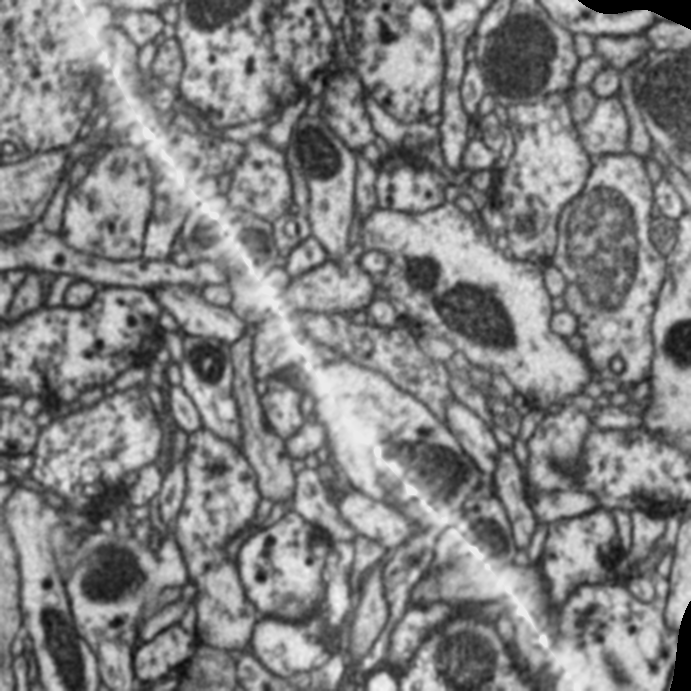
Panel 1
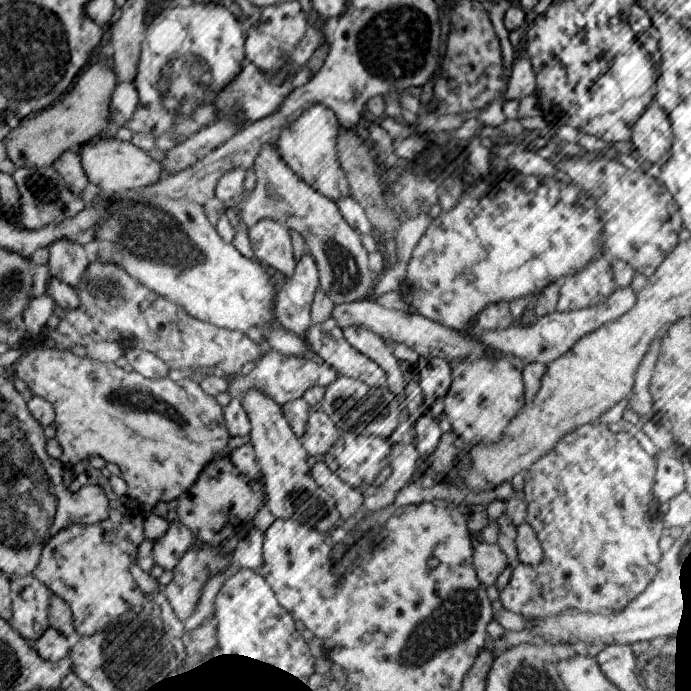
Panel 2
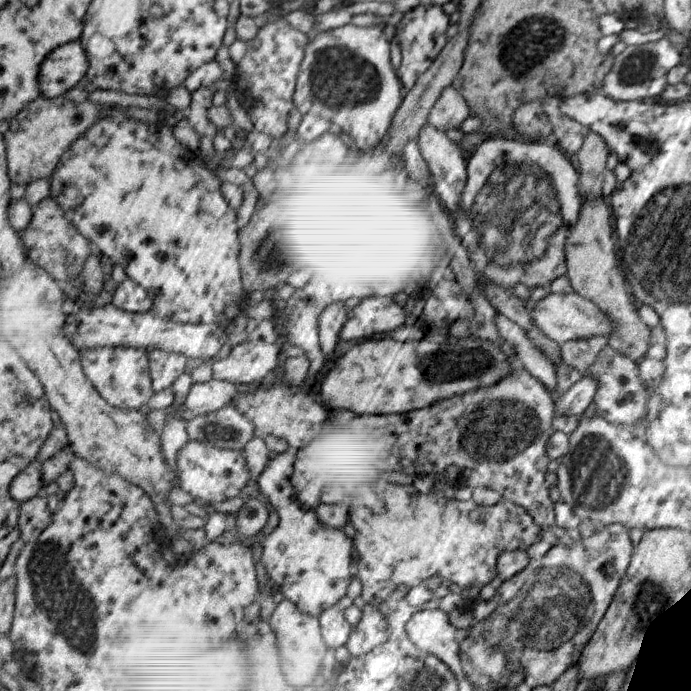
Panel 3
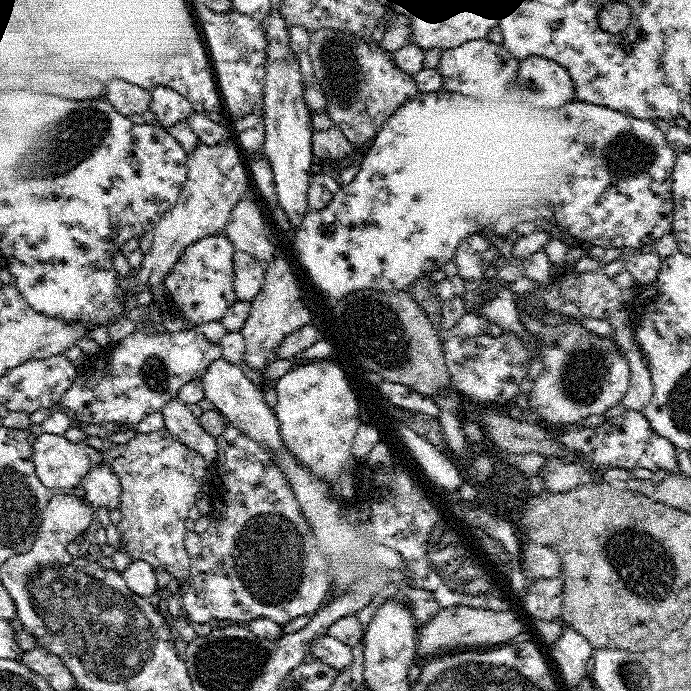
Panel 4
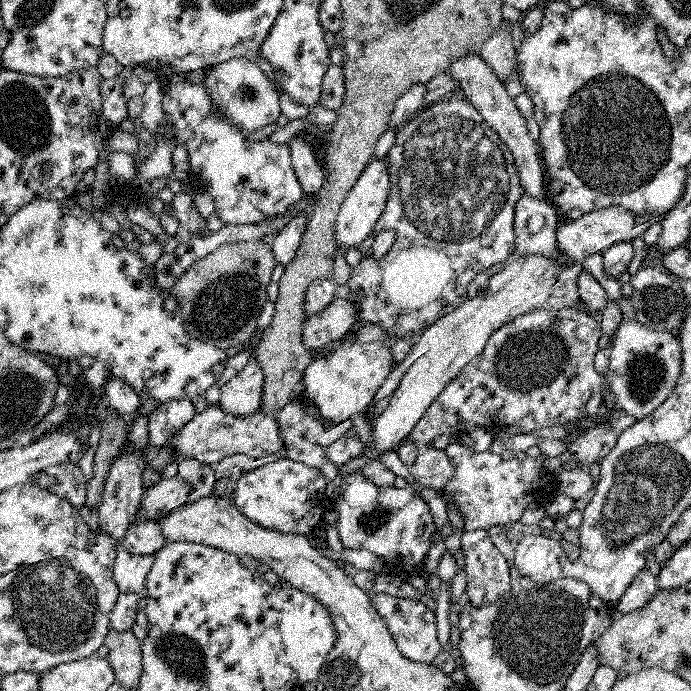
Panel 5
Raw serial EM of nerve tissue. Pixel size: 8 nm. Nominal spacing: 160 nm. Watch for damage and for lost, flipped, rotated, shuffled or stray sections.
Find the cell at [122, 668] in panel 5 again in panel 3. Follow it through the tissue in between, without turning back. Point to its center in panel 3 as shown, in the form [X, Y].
[4, 602]

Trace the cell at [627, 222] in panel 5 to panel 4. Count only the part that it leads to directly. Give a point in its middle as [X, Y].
[389, 647]

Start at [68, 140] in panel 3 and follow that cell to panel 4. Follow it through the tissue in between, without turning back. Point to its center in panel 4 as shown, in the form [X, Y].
[484, 72]

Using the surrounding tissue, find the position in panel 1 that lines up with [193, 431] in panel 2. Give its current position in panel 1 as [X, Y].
[410, 265]

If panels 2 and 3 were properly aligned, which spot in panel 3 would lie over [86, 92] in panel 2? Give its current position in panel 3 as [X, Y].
[604, 258]

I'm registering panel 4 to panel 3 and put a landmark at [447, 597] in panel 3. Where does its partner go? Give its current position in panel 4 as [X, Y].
[97, 528]

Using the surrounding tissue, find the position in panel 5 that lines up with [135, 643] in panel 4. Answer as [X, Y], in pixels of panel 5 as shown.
[647, 470]

